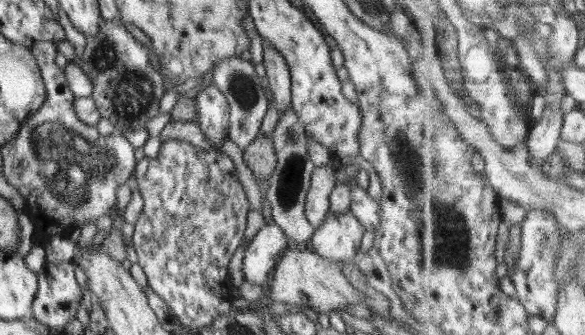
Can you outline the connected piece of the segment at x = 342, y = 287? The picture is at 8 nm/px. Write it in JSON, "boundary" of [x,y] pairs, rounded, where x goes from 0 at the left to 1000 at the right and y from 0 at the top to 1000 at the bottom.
{"boundary":[[[496,728],[487,743],[487,758],[472,785],[460,848],[465,899],[530,916],[542,934],[561,934],[569,922],[586,931],[595,910],[610,910],[621,893],[621,875],[610,869],[593,839],[593,827],[585,812],[583,788],[542,761],[530,737],[506,737]]]}

